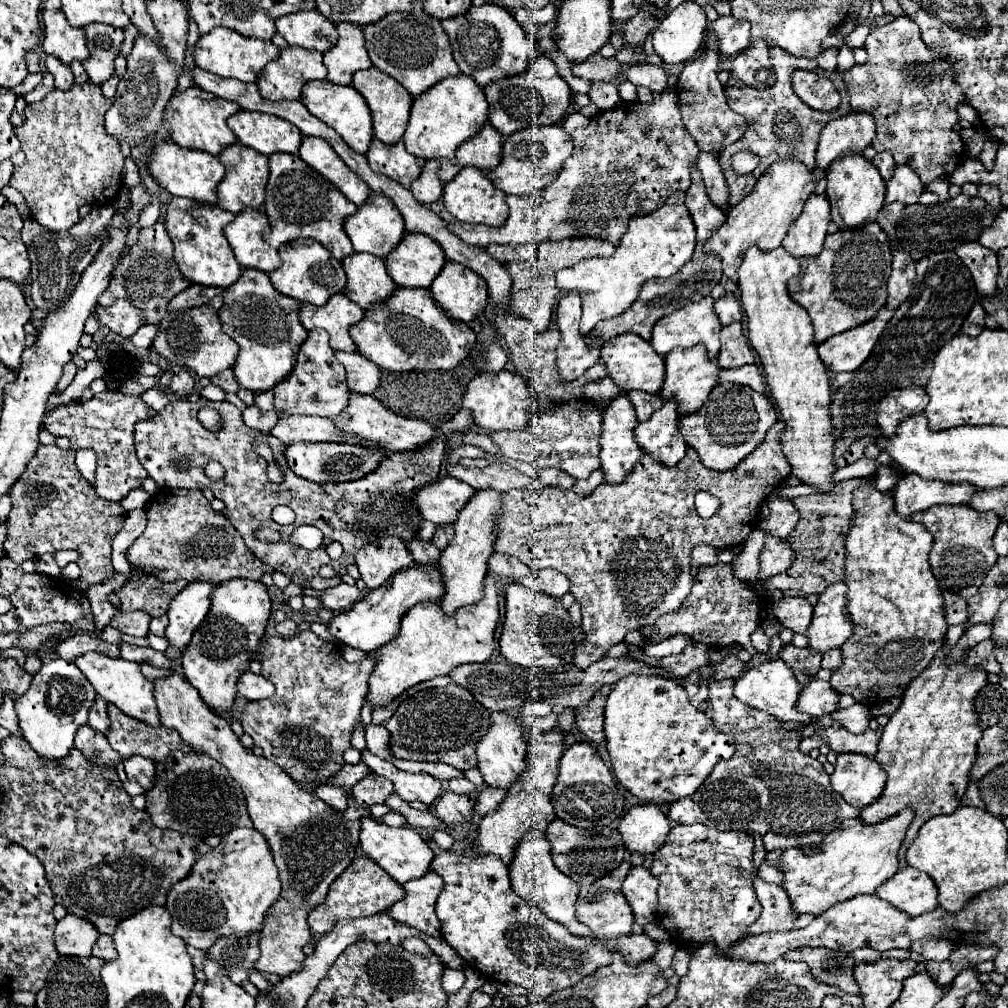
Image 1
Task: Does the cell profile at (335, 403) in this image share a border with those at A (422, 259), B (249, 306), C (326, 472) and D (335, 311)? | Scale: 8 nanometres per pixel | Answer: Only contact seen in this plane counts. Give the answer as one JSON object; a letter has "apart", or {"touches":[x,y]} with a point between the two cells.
{"A":"apart","B":{"touches":[294,363]},"C":"apart","D":{"touches":[327,335]}}

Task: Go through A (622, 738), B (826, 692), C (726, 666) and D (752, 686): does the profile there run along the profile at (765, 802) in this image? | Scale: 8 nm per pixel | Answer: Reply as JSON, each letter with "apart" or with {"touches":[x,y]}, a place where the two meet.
{"A":{"touches":[716,763]},"B":"apart","C":{"touches":[723,678]},"D":{"touches":[753,707]}}

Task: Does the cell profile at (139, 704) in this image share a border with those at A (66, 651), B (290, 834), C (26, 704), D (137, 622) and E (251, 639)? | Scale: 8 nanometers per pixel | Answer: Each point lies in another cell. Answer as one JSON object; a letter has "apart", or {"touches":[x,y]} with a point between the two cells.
{"A":{"touches":[97,651]},"B":{"touches":[156,703]},"C":{"touches":[85,677]},"D":"apart","E":"apart"}

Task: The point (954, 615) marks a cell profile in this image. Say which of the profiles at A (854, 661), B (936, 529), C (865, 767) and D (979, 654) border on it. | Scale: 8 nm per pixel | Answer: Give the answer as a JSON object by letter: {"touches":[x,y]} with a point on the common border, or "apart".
{"A":{"touches":[943,608]},"B":{"touches":[956,593]},"C":"apart","D":"apart"}

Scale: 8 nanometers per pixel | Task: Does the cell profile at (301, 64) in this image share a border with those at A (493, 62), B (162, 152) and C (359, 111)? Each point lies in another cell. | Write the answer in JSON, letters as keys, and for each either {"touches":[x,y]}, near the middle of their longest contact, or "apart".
{"A":"apart","B":"apart","C":{"touches":[307,82]}}

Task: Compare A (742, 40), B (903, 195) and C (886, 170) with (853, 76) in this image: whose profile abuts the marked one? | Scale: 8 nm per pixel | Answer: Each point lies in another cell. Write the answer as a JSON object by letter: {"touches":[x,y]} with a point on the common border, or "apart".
{"A":"apart","B":{"touches":[914,170]},"C":{"touches":[891,155]}}

